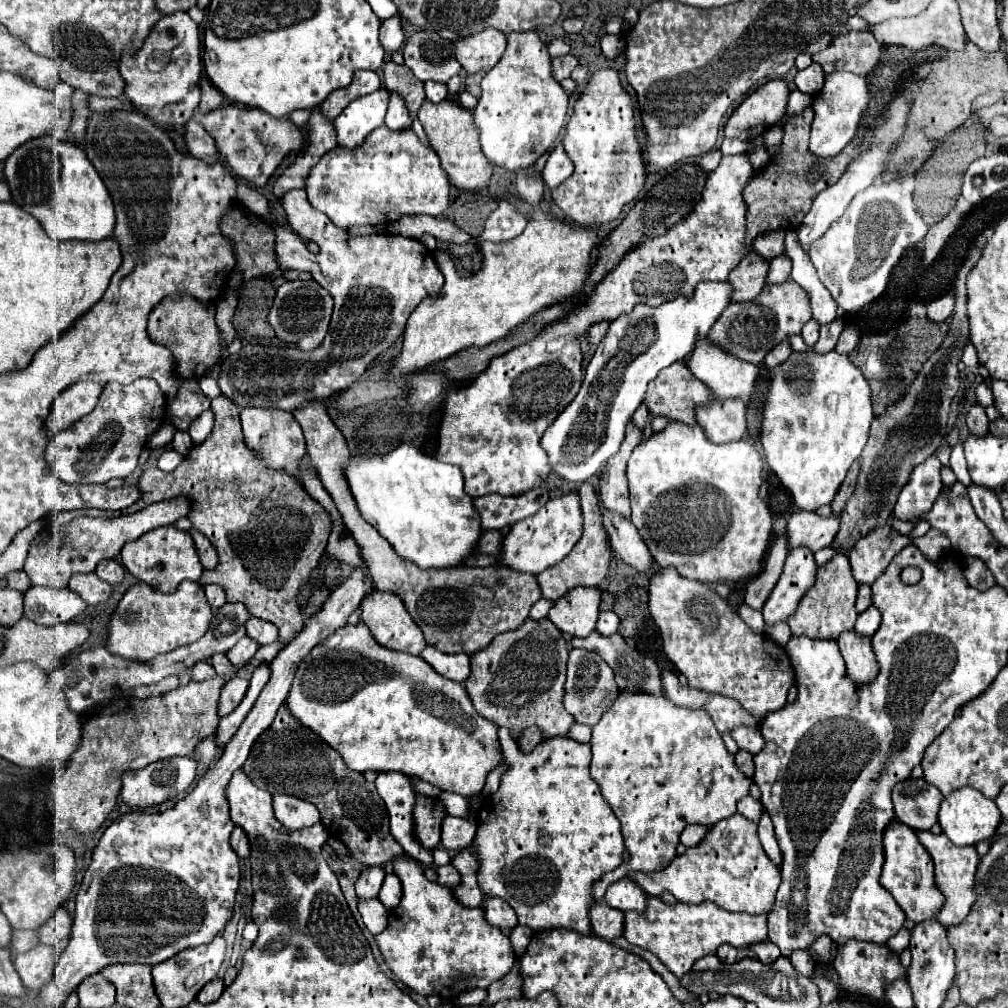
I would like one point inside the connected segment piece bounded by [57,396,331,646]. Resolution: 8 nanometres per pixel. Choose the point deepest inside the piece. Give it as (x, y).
(269, 533)

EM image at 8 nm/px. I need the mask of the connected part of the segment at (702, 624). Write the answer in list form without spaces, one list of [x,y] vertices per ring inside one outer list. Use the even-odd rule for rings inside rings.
[[[653,568],[649,576],[649,614],[661,630],[663,650],[667,658],[675,664],[675,668],[687,676],[689,686],[697,690],[705,690],[707,694],[721,694],[733,698],[747,710],[757,724],[765,720],[767,714],[783,710],[787,704],[789,688],[795,684],[795,670],[783,646],[773,642],[767,634],[751,630],[739,614],[715,594],[711,584],[699,580],[687,580],[677,574],[675,568]]]

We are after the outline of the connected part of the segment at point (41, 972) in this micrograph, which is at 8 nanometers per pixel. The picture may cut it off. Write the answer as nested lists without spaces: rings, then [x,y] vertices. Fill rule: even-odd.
[[[37,944],[33,950],[17,954],[13,958],[13,964],[25,988],[41,990],[41,986],[45,986],[45,982],[53,978],[53,966],[57,966],[57,956],[53,954],[51,946]]]

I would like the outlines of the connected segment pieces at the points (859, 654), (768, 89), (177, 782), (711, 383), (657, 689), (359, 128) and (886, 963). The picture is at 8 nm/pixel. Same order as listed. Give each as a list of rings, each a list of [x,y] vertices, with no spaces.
[[[845,630],[837,638],[839,650],[847,664],[847,674],[859,684],[867,684],[877,676],[877,660],[871,650],[871,638],[857,634],[855,630]]]
[[[780,79],[769,80],[751,92],[725,124],[727,138],[753,142],[763,136],[787,112],[790,90]]]
[[[167,758],[153,762],[141,770],[127,770],[125,776],[121,776],[123,788],[121,788],[121,798],[131,806],[131,808],[151,808],[165,804],[169,800],[175,800],[181,792],[187,792],[189,786],[193,784],[197,774],[197,762],[193,758]]]
[[[707,336],[697,338],[697,346],[693,348],[693,354],[685,360],[685,366],[693,372],[695,378],[699,378],[717,398],[747,398],[755,386],[759,368],[751,362],[737,360],[737,356],[725,352],[721,346],[715,346]]]
[[[597,630],[585,638],[573,638],[571,640],[575,648],[585,648],[585,650],[593,650],[597,652],[615,672],[615,680],[619,684],[621,690],[643,690],[643,692],[649,692],[649,694],[663,694],[661,690],[661,670],[657,666],[655,660],[651,658],[645,658],[641,656],[637,650],[629,648],[625,644],[625,640],[621,638],[621,634],[611,634],[611,636],[603,636],[603,634],[597,634]]]
[[[385,88],[361,96],[353,100],[337,118],[335,118],[335,128],[337,128],[337,138],[339,146],[349,146],[357,148],[361,142],[383,124],[385,112],[389,104],[389,92]]]
[[[849,940],[845,946],[839,948],[833,960],[833,966],[847,992],[859,992],[875,1000],[885,1000],[885,984],[905,978],[907,974],[907,970],[899,962],[899,956],[891,952],[885,944],[869,944],[869,942],[857,942],[857,940]]]

